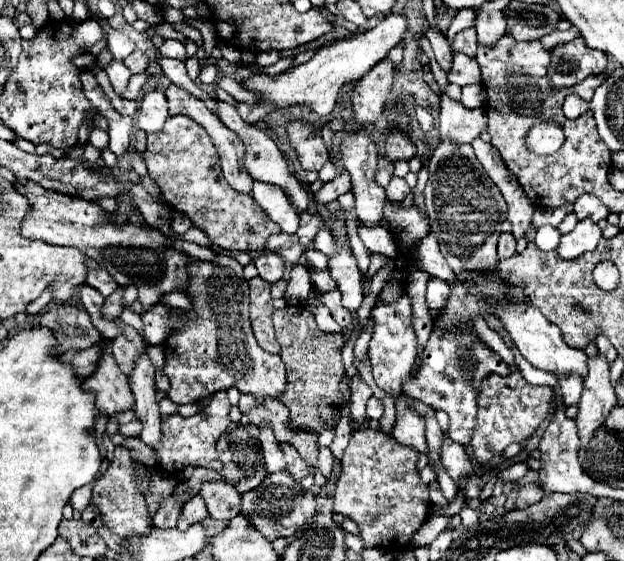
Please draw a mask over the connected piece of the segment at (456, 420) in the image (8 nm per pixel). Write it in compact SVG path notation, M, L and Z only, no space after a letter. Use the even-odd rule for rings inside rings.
M433 325L431 337L421 353L419 369L411 371L403 379L403 393L433 409L445 411L449 415L449 423L451 423L449 425L451 439L469 447L471 435L475 429L479 387L481 387L481 381L491 373L507 377L511 371L501 361L501 357L495 351L491 351L473 333L445 331L441 325Z

